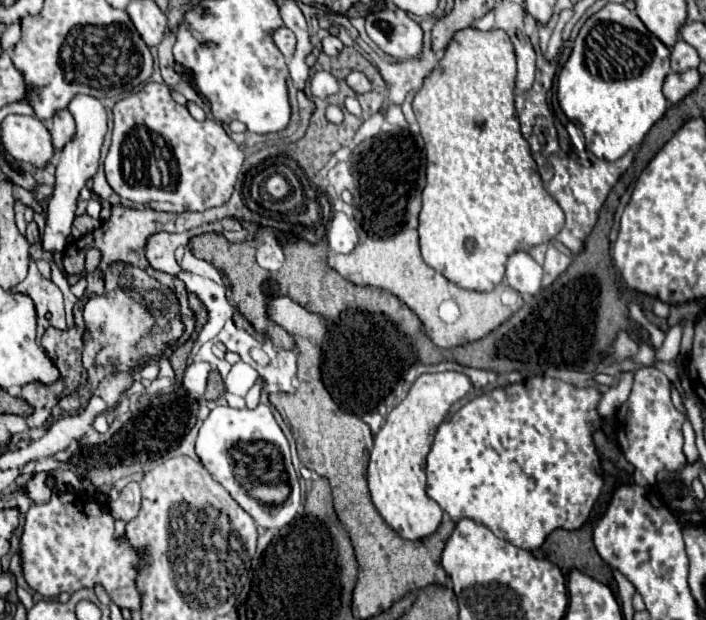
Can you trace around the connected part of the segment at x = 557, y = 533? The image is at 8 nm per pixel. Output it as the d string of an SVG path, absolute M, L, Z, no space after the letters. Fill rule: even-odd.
M584 524L578 530L554 530L550 534L550 542L546 542L540 552L544 552L544 556L548 556L550 560L556 560L556 556L560 556L560 568L564 574L568 574L572 568L578 568L590 578L612 586L612 568L596 552L592 544L590 524ZM560 536L564 536L564 552Z

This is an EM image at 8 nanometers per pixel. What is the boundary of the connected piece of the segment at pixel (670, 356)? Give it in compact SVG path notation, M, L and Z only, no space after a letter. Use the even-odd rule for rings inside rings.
M678 322L676 326L672 326L666 334L666 340L662 344L662 348L656 352L656 360L674 360L678 356L680 350L680 334L682 334L682 323Z

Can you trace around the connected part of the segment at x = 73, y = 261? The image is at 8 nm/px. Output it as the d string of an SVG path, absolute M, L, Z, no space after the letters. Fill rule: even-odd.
M112 206L112 216L108 222L104 222L98 230L94 230L92 234L82 236L80 240L68 244L66 252L64 252L64 270L68 274L82 274L84 272L84 254L88 248L98 248L102 252L102 262L98 266L98 270L94 274L86 274L88 280L88 288L86 288L86 298L92 298L94 294L100 294L104 290L104 280L102 280L102 272L112 264L112 262L128 262L132 266L138 266L142 270L148 270L150 264L144 256L144 244L146 240L156 234L156 232L182 232L184 228L190 230L194 226L202 226L206 222L214 222L220 220L216 218L216 214L212 214L212 220L208 220L208 212L182 212L182 214L168 214L168 212L156 212L152 208L144 208L144 210L134 210L134 208L124 208L124 206Z

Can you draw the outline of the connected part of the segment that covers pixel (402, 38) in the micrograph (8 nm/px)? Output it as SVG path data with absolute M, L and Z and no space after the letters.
M386 8L366 16L366 32L386 54L410 58L422 50L422 28L402 10Z

